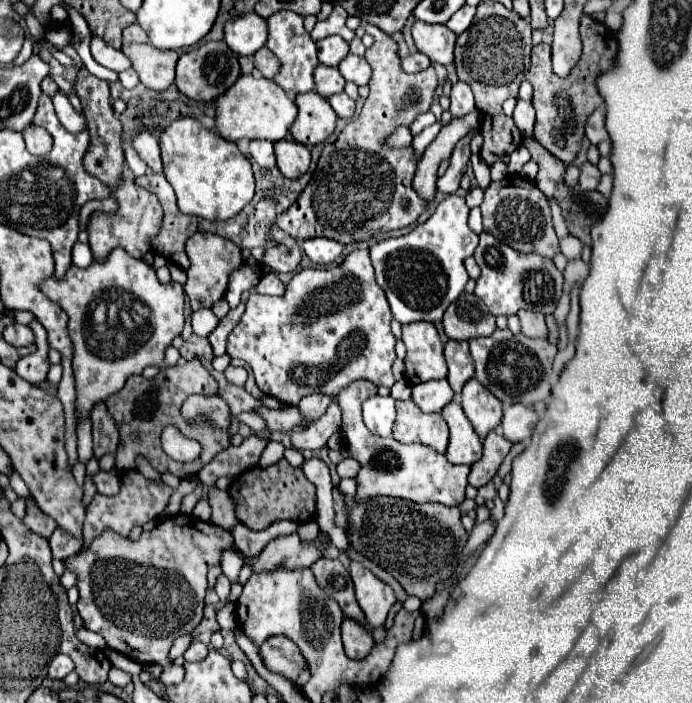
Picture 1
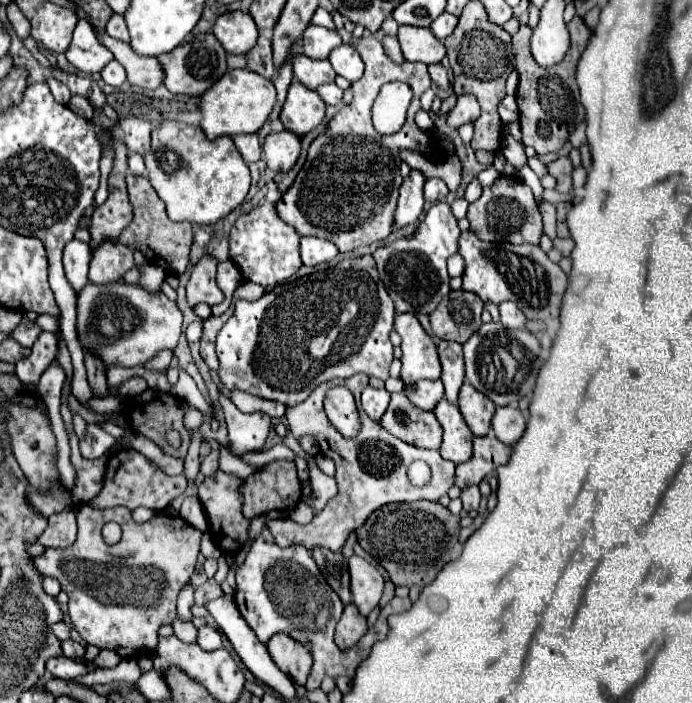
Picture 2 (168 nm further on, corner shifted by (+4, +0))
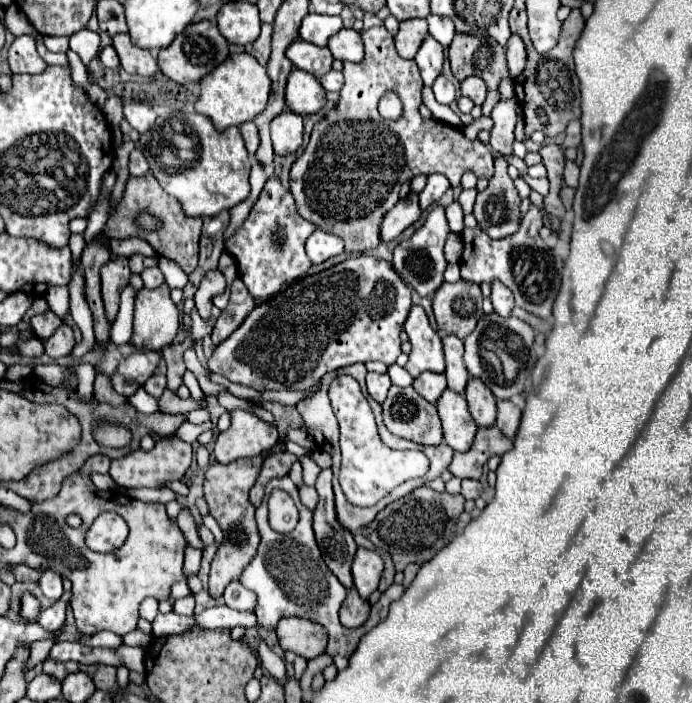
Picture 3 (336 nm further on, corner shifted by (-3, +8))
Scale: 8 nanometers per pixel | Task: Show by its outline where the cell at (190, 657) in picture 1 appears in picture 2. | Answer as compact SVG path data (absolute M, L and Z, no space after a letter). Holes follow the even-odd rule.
M175 616L171 626L173 626L173 632L175 632L175 636L179 640L183 640L183 642L195 642L197 628L193 626L193 622L187 622L187 620L181 620L179 616Z

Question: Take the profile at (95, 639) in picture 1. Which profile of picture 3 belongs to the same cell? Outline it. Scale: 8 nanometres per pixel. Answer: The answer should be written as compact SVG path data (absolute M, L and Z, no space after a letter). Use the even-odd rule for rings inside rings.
M58 600L54 606L50 606L48 610L44 610L38 618L38 624L48 628L48 630L60 630L66 624L66 604L62 600Z

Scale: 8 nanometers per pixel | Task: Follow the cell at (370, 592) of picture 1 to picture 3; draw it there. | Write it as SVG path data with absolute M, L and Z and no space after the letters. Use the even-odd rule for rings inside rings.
M366 548L356 550L354 562L352 562L352 576L354 576L356 590L364 600L368 600L370 594L378 590L382 568L384 564L376 550L366 550Z

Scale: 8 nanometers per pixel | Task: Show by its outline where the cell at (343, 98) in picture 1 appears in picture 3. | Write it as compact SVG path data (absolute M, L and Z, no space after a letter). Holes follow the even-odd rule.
M330 70L326 76L320 78L320 84L322 84L328 92L332 92L332 90L340 90L342 84L344 84L344 76L342 76L342 72Z

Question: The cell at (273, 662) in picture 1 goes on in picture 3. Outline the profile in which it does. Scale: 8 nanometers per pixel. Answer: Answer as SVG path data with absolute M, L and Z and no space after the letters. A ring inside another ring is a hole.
M284 618L278 622L276 634L282 650L294 652L306 660L320 656L328 644L326 630L304 618Z

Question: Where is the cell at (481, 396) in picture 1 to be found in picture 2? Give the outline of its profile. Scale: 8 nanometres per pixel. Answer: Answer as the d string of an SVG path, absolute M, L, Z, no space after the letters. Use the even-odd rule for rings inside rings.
M463 384L459 390L459 410L475 436L487 436L491 430L491 418L495 412L495 404L477 392L471 384Z

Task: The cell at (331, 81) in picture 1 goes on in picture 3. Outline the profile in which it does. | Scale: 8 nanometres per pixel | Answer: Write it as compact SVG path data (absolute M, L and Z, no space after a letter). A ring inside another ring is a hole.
M296 40L290 44L290 48L286 50L286 56L292 60L292 64L300 70L306 70L310 74L314 74L316 78L324 76L326 72L332 70L332 52L328 48L320 48L314 46L310 42L304 40Z

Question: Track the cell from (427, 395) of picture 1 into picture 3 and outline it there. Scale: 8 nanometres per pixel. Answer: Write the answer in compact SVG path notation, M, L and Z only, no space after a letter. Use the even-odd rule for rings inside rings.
M422 372L414 380L414 388L420 396L424 396L430 404L436 404L440 394L446 390L446 376L436 372Z

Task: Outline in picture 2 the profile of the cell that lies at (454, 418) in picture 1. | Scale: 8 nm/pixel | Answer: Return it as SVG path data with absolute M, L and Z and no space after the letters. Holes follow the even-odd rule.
M445 398L435 406L435 416L443 428L443 442L441 442L441 456L455 464L467 462L471 458L471 442L473 434L467 428L457 404L447 402Z

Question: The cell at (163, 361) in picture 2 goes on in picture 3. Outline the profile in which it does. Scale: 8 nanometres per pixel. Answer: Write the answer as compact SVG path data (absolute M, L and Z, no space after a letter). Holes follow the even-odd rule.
M132 352L118 364L118 370L112 374L112 388L122 396L130 396L136 388L144 386L144 380L156 372L160 360L160 352Z

